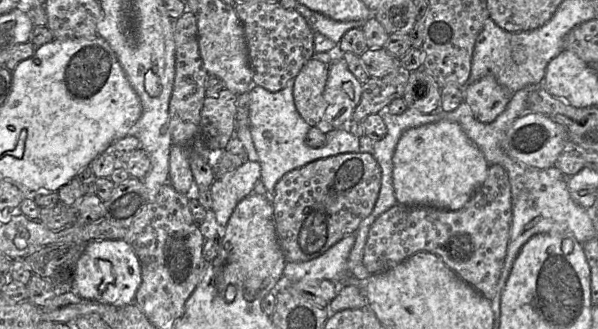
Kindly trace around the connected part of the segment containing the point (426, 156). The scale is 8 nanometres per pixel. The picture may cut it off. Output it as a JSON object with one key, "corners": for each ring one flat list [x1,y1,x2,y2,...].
{"corners":[[440,120,406,130,393,155,393,187,398,204,449,211,462,209,485,183,490,164,482,151,453,121]]}

